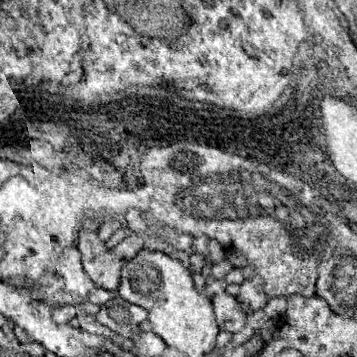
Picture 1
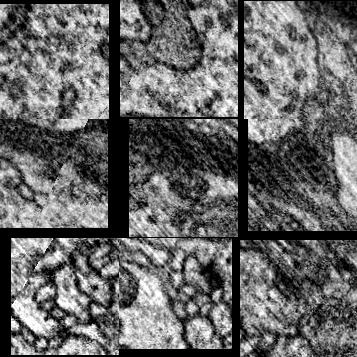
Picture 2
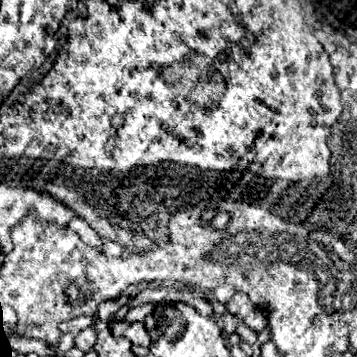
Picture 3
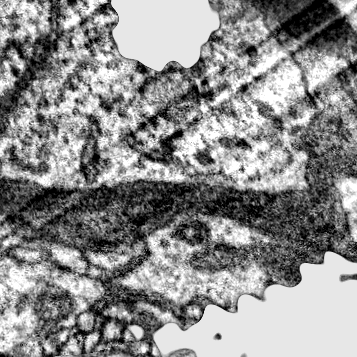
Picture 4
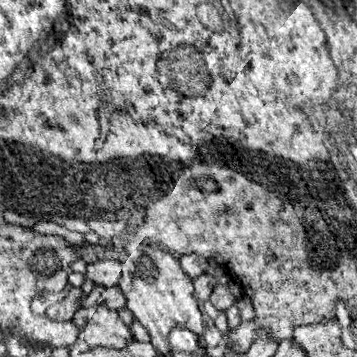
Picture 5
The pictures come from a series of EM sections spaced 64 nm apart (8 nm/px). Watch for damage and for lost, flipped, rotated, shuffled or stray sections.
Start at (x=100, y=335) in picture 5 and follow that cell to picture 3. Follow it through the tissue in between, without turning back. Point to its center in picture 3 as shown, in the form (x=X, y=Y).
(x=114, y=352)

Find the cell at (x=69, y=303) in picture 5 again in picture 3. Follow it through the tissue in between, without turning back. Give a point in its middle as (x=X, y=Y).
(x=86, y=339)

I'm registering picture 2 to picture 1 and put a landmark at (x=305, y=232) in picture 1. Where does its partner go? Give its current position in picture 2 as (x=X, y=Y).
(x=294, y=270)

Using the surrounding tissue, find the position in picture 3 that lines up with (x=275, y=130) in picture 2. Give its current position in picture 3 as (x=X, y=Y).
(x=294, y=158)

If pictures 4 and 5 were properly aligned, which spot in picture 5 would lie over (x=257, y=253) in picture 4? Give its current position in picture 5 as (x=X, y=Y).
(x=263, y=210)

